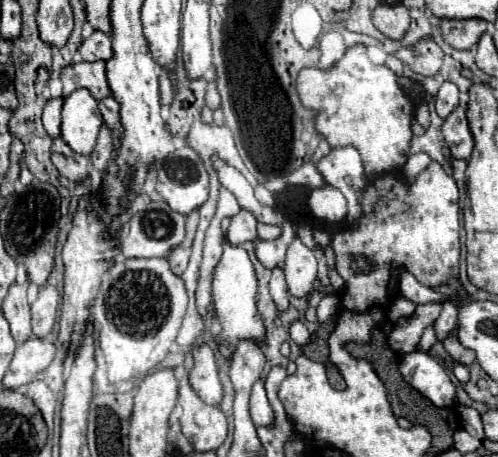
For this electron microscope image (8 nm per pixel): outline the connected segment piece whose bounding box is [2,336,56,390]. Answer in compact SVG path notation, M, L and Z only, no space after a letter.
M30 336L22 344L18 344L8 374L4 374L4 388L16 390L22 384L30 384L36 376L54 360L56 344L48 338Z

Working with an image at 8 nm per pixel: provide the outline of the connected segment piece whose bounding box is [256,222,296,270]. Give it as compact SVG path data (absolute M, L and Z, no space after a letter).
M284 222L282 224L282 232L276 240L270 240L270 242L264 242L264 240L258 240L256 242L256 256L258 260L266 266L266 268L274 268L274 266L280 266L284 268L284 256L286 256L286 248L288 244L296 238L294 236L296 230L294 230L294 224L292 222Z

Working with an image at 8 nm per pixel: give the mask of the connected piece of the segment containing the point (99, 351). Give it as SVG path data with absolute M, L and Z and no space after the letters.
M126 258L126 260L118 260L112 270L108 270L108 274L104 276L104 282L100 284L100 292L94 300L94 308L92 308L92 314L94 314L94 332L98 334L96 338L96 374L94 374L94 386L96 390L100 392L130 392L152 368L156 368L168 354L168 348L172 344L172 340L176 338L178 334L178 328L182 326L182 318L186 314L186 306L188 306L188 294L186 294L186 288L184 288L184 282L180 276L176 276L172 270L170 270L170 264L166 258L148 258L148 260L140 260L140 258Z

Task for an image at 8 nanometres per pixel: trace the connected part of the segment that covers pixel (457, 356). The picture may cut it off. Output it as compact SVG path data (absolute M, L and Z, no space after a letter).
M448 334L448 338L444 338L444 340L442 340L442 344L444 344L446 352L448 352L456 362L460 362L460 364L470 366L470 364L476 360L474 350L464 348L464 346L460 344L460 340L458 340L458 336L456 336L456 334Z

